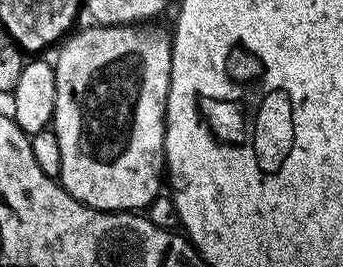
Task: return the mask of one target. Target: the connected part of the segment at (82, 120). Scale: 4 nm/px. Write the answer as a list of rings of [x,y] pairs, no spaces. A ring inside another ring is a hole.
[[[157,23],[94,24],[92,28],[82,33],[74,32],[56,50],[55,107],[51,128],[59,139],[59,181],[76,201],[93,209],[141,211],[149,207],[163,189],[165,108],[171,83],[173,42],[170,34],[164,33]]]

